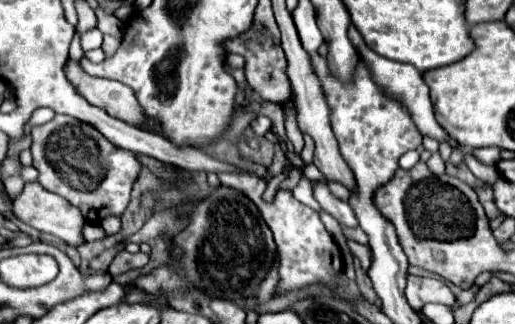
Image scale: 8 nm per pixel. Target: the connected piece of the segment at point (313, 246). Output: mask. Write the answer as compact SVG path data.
M218 174L218 178L224 186L236 188L244 196L248 196L258 206L264 222L272 230L272 236L274 236L274 242L276 242L278 254L280 254L280 284L276 288L276 292L300 290L300 288L314 284L314 282L326 284L326 282L330 282L330 278L334 274L340 272L340 268L342 268L340 248L334 242L334 238L328 234L328 230L324 228L316 210L304 206L302 202L298 202L292 196L292 192L284 192L284 190L278 190L274 202L266 204L262 200L262 194L266 190L266 182L262 178L256 178L256 176Z

